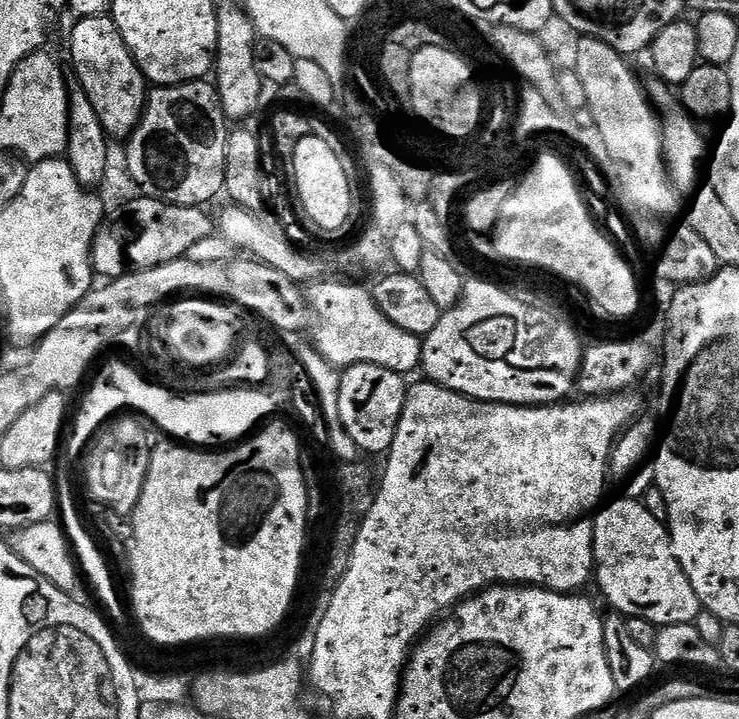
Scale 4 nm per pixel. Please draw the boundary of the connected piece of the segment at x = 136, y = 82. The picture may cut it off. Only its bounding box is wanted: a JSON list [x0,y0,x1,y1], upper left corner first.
[68,15,146,137]

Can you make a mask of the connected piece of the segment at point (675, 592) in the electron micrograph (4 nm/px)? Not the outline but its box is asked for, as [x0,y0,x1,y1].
[592,499,702,628]

